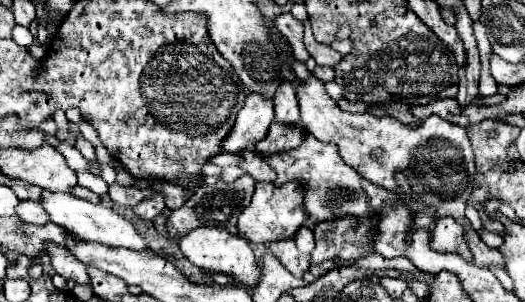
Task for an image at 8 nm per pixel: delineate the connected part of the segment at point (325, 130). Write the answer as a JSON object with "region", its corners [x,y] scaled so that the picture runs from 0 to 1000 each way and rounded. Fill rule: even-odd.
{"region":[[[552,149],[541,156],[545,175],[533,175],[533,202],[552,222],[556,248],[571,268],[564,288],[564,321],[571,348],[571,387],[575,414],[594,440],[606,467],[636,474],[648,500],[648,520],[686,579],[697,586],[705,606],[724,613],[731,626],[754,632],[758,613],[750,599],[750,566],[762,560],[773,573],[785,639],[804,639],[800,672],[789,685],[789,699],[823,679],[830,712],[846,719],[857,712],[884,752],[884,791],[891,818],[899,825],[903,864],[910,884],[949,877],[960,884],[960,851],[949,838],[949,825],[933,825],[918,805],[910,772],[895,752],[884,692],[888,666],[899,639],[899,586],[907,573],[903,546],[903,507],[895,487],[895,460],[888,454],[888,434],[876,414],[865,414],[857,401],[846,401],[834,381],[819,381],[811,401],[804,401],[800,421],[781,421],[762,407],[758,394],[743,381],[712,381],[712,374],[663,374],[651,368],[640,334],[621,308],[617,275],[587,235],[583,209],[560,195]],[[712,493],[728,493],[724,520],[709,520]]]}

